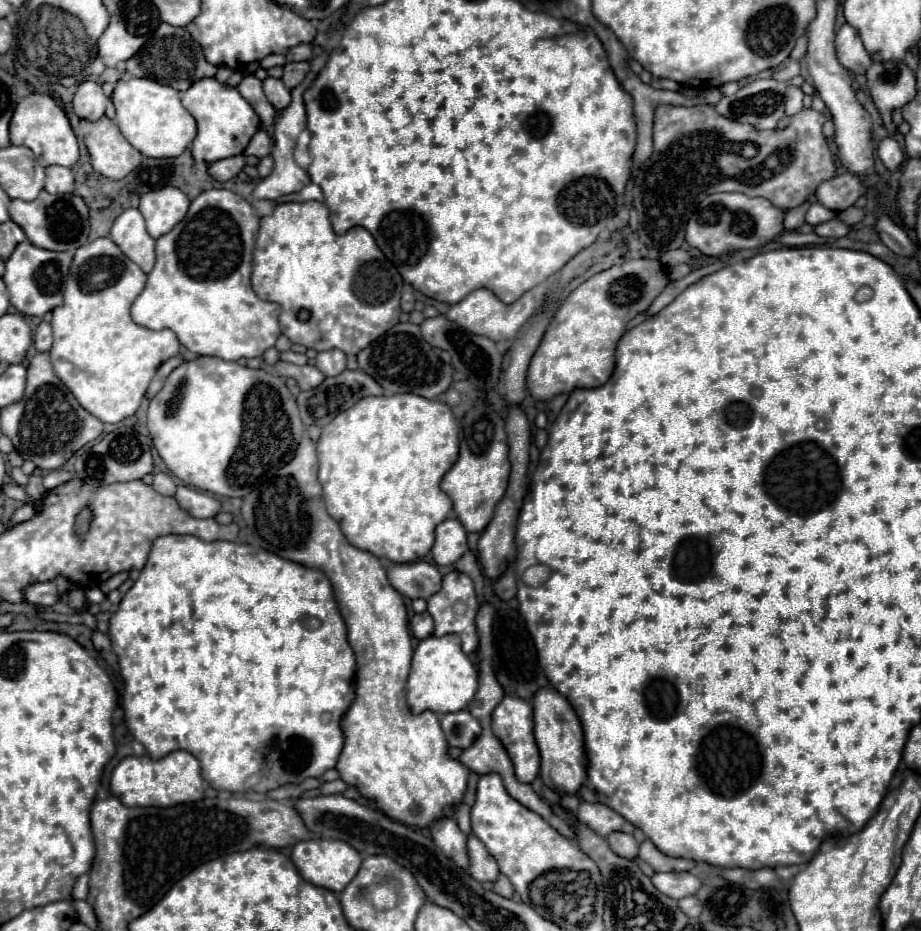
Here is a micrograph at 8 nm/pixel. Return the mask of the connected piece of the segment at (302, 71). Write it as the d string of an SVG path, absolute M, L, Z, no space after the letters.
M301 61L301 63L287 63L285 67L283 67L283 83L287 85L287 89L293 89L293 87L297 87L301 81L303 81L303 77L307 75L307 71L309 71L309 61Z

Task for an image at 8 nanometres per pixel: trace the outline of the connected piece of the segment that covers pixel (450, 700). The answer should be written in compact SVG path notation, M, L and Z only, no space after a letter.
M431 635L417 645L413 653L409 679L407 679L407 705L411 713L423 713L425 709L437 715L461 711L473 699L477 687L479 687L477 669L471 663L471 659L461 651L459 637Z

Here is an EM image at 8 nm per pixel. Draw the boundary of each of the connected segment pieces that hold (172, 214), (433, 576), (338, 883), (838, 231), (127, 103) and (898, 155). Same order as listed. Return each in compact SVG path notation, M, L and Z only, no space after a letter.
M161 187L141 195L139 211L145 217L147 233L153 239L169 233L187 213L189 199L177 187Z
M417 561L417 563L393 565L393 569L389 571L389 581L399 593L407 595L409 599L417 597L429 599L431 595L439 593L443 577L437 571L437 567L425 561Z
M309 839L309 841L299 841L293 847L291 853L291 861L295 863L295 867L299 869L301 877L317 887L323 889L331 889L335 893L341 893L347 883L355 877L355 873L359 871L361 865L361 855L347 845L345 841L331 841L331 839Z
M837 217L835 219L831 219L831 221L827 221L827 223L821 223L821 225L817 225L815 227L815 233L817 235L821 235L821 237L845 237L847 233L849 233L849 225L847 223L843 223L843 221L839 221Z
M131 77L127 81L117 83L111 99L117 109L115 123L119 125L123 137L145 157L179 157L195 139L195 119L187 113L187 109L183 109L181 93L171 89L169 85L161 85L151 79Z
M885 137L883 141L879 141L879 151L877 151L879 159L883 161L883 165L889 169L889 171L897 171L905 159L899 143L893 139L893 137Z

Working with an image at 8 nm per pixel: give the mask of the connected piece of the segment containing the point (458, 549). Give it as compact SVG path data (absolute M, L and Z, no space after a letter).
M445 519L435 531L431 555L437 565L453 565L467 551L467 533L457 519Z

